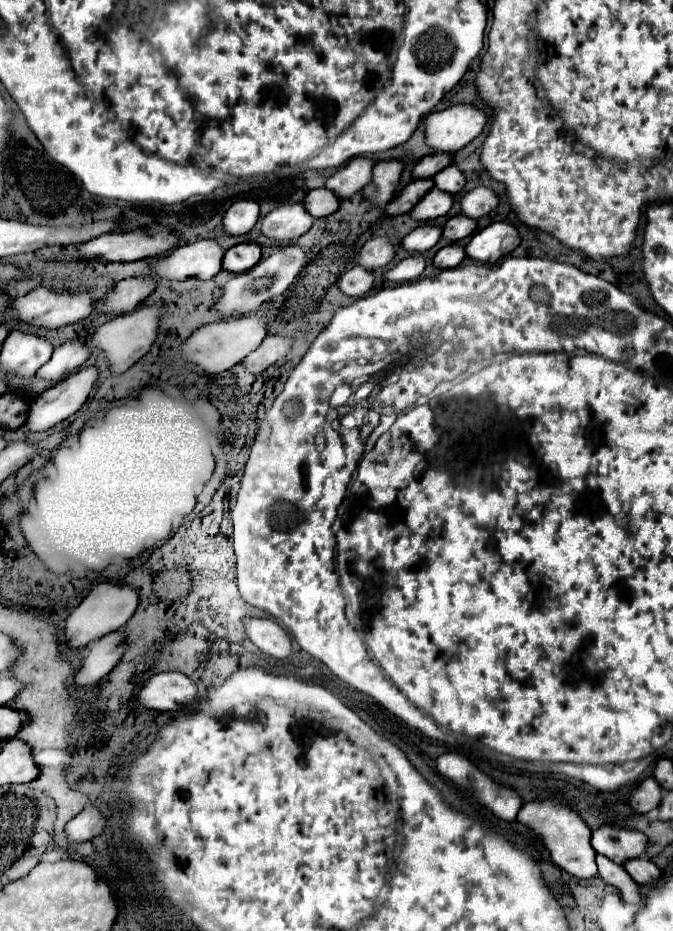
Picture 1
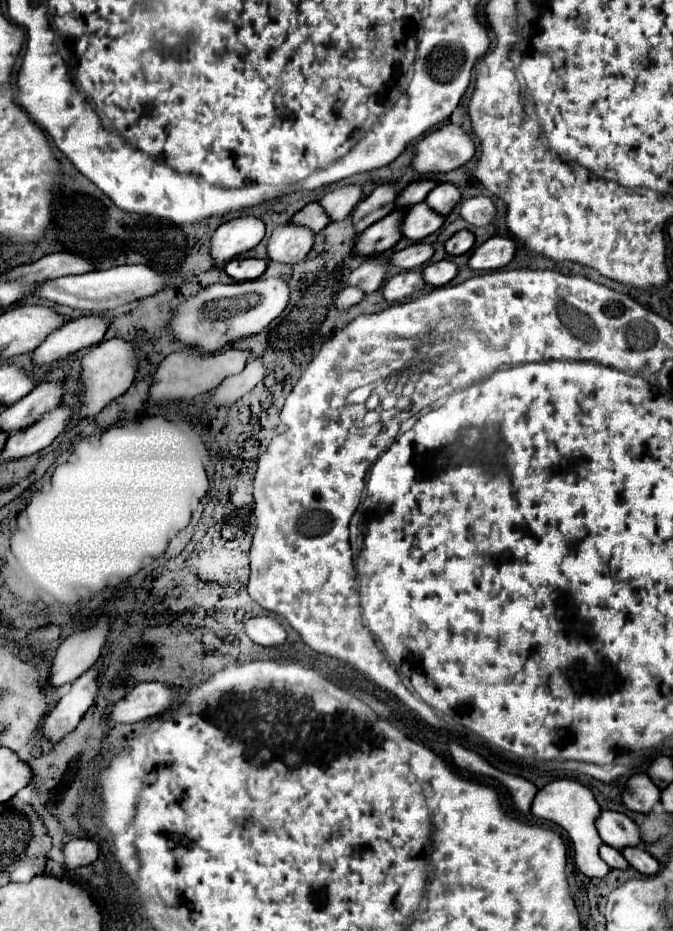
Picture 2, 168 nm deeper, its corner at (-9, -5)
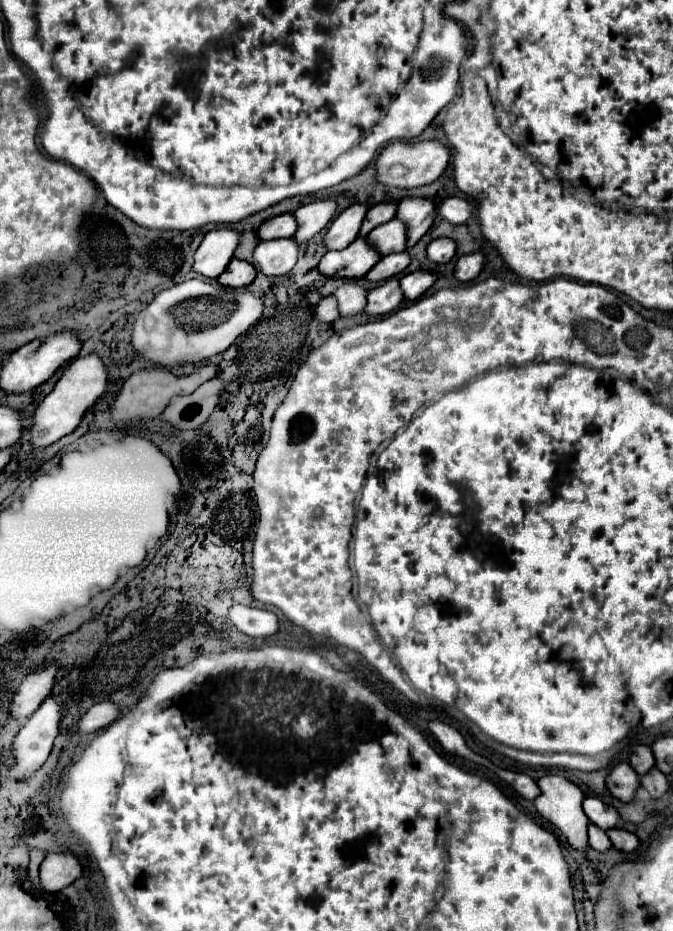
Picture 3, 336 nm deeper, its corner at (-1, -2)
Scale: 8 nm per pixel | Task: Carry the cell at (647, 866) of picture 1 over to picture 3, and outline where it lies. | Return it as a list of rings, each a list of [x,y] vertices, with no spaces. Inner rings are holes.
[[[612,828],[606,832],[612,840],[612,846],[622,850],[622,852],[634,852],[638,848],[638,838],[636,834],[628,832],[628,830],[622,830],[622,828]]]

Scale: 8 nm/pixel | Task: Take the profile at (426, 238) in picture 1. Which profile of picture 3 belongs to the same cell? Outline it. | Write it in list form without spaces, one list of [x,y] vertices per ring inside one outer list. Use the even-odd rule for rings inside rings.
[[[408,252],[384,256],[384,258],[380,258],[380,262],[366,274],[366,280],[368,280],[368,282],[386,282],[386,278],[398,276],[408,264],[410,264]]]

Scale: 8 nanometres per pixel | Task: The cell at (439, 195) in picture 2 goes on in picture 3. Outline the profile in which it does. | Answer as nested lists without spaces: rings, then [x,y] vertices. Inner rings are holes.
[[[404,198],[398,204],[396,218],[400,218],[408,226],[408,246],[410,250],[432,226],[436,216],[436,206],[430,198]]]

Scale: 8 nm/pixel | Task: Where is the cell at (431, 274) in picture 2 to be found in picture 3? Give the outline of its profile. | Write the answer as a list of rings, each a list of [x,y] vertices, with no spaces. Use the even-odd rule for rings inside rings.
[[[424,270],[406,274],[404,278],[400,278],[400,288],[402,288],[404,300],[416,300],[434,284],[434,280],[436,280],[436,276],[430,272],[424,272]]]

